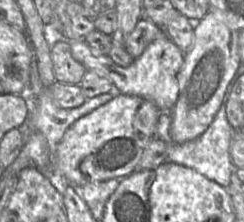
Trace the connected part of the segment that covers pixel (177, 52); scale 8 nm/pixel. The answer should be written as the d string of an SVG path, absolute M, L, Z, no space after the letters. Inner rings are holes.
M168 37L151 42L127 67L112 61L100 50L92 50L83 40L69 41L73 57L83 64L87 70L93 70L110 79L118 93L134 95L153 102L162 112L170 112L179 96L180 72L183 67L185 53Z

